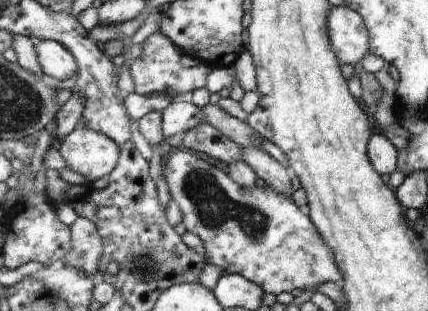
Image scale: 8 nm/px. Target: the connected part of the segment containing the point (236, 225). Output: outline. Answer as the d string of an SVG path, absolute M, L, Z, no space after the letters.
M176 148L167 157L163 171L168 182L172 199L180 206L183 223L187 229L204 242L204 258L208 264L220 267L222 275L238 274L261 286L264 292L276 295L286 291L314 291L322 283L340 283L339 265L336 265L335 253L324 243L311 218L306 217L288 195L276 193L268 185L252 189L238 185L228 173L216 169L204 159L196 157L192 151L180 151Z

